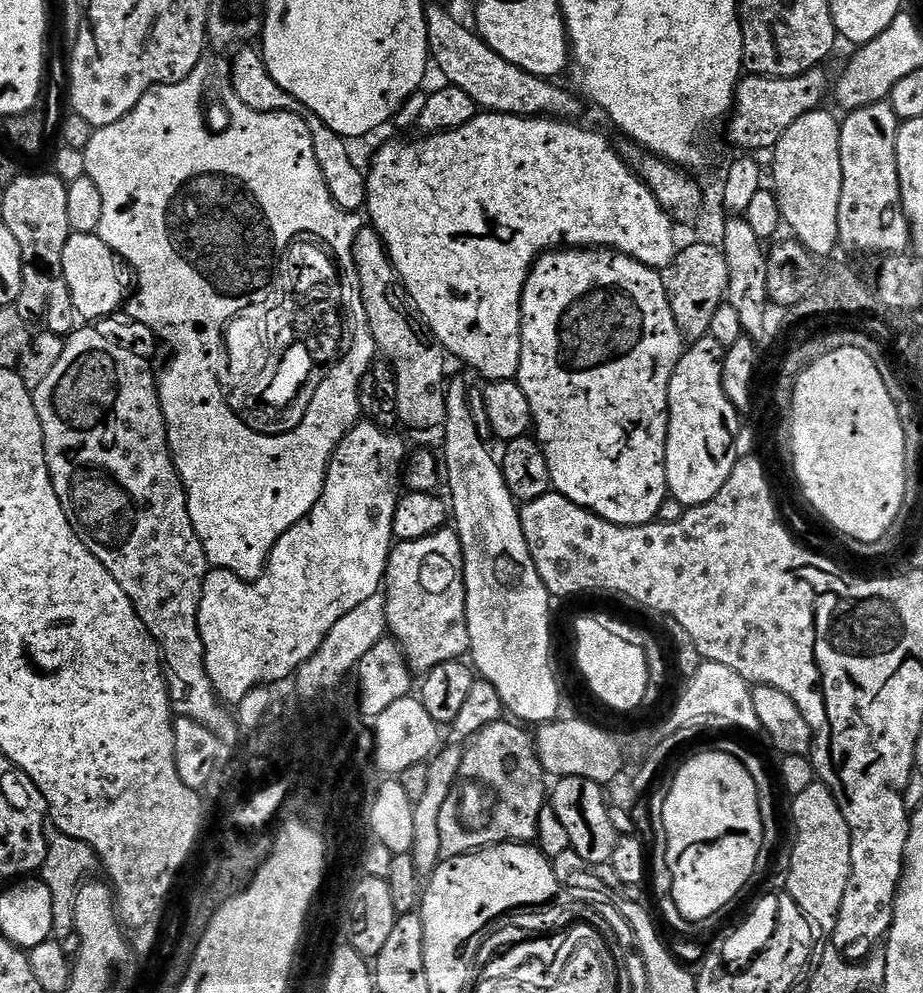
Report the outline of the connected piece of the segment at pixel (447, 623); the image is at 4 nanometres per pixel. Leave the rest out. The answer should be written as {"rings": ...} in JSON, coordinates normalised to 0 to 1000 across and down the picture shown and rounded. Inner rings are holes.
{"rings":[[[482,530],[475,536],[467,536],[462,542],[432,545],[420,559],[414,597],[417,604],[419,635],[424,644],[438,656],[438,665],[447,678],[463,679],[470,675],[470,671],[499,664],[508,656],[505,606],[501,602],[498,543],[489,531]]]}

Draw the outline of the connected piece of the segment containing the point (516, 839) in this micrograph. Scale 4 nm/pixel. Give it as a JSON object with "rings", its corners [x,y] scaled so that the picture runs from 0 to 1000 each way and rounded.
{"rings":[[[543,723],[521,733],[506,746],[497,780],[537,801],[537,819],[533,822],[533,830],[515,834],[499,829],[493,817],[482,817],[475,828],[478,863],[504,862],[506,858],[535,850],[571,850],[581,846],[583,824],[592,813],[592,780],[581,761],[577,742],[573,738],[571,741],[562,728],[554,728]]]}

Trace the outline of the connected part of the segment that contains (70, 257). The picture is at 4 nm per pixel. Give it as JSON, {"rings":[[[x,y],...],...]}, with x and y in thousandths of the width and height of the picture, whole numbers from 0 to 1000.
{"rings":[[[79,234],[67,252],[67,276],[76,292],[78,307],[83,319],[91,324],[108,324],[112,318],[131,313],[135,305],[134,274],[132,263],[113,241],[103,234]]]}

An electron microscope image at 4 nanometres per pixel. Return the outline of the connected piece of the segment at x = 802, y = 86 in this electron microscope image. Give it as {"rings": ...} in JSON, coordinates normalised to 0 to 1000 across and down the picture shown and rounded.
{"rings":[[[885,66],[873,70],[868,77],[839,79],[837,77],[807,76],[797,88],[797,100],[791,114],[789,141],[807,149],[807,154],[819,155],[827,149],[840,150],[841,144],[875,113],[883,113],[889,108],[893,100],[899,97],[899,77],[896,67]]]}

